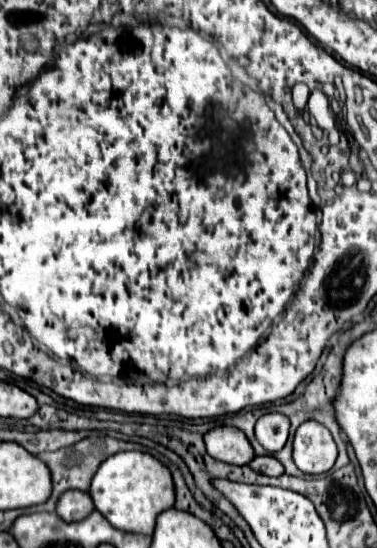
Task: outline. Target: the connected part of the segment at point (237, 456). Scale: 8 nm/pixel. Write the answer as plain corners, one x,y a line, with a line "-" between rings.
223,425
211,429
205,433
205,445
211,457
233,465
247,465
255,457
249,439
237,427

